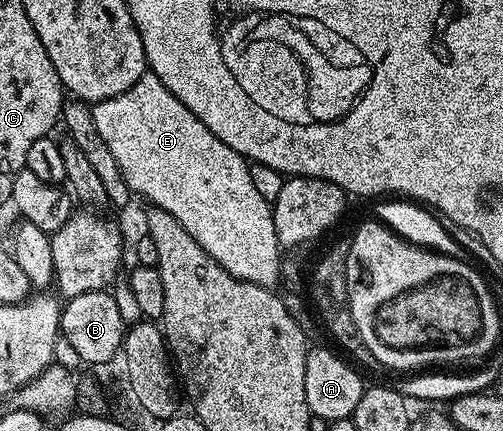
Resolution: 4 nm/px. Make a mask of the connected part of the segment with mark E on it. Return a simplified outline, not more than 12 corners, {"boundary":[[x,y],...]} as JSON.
{"boundary":[[161,79],[91,105],[132,194],[280,284],[272,202]]}

